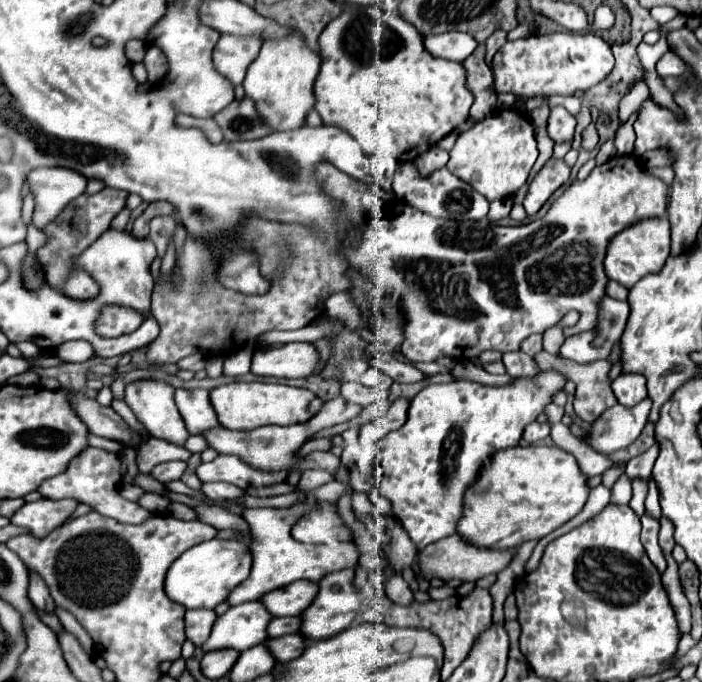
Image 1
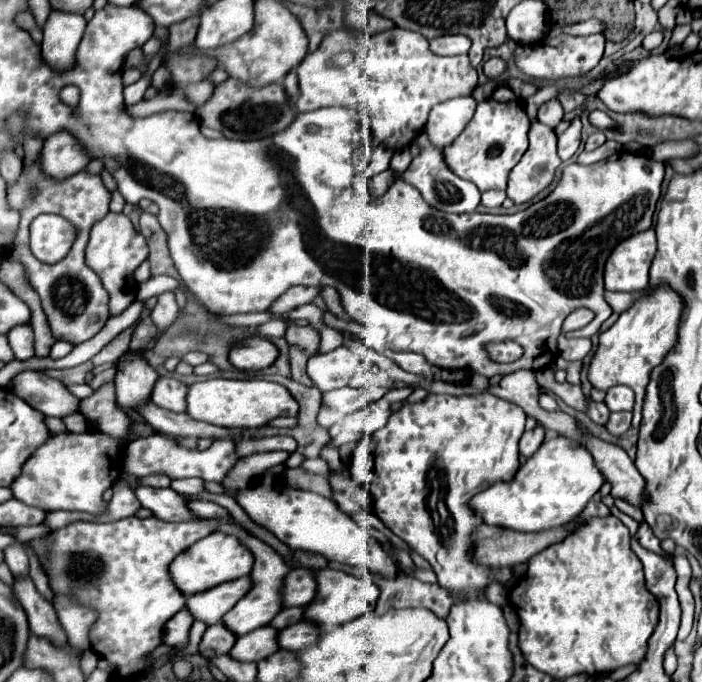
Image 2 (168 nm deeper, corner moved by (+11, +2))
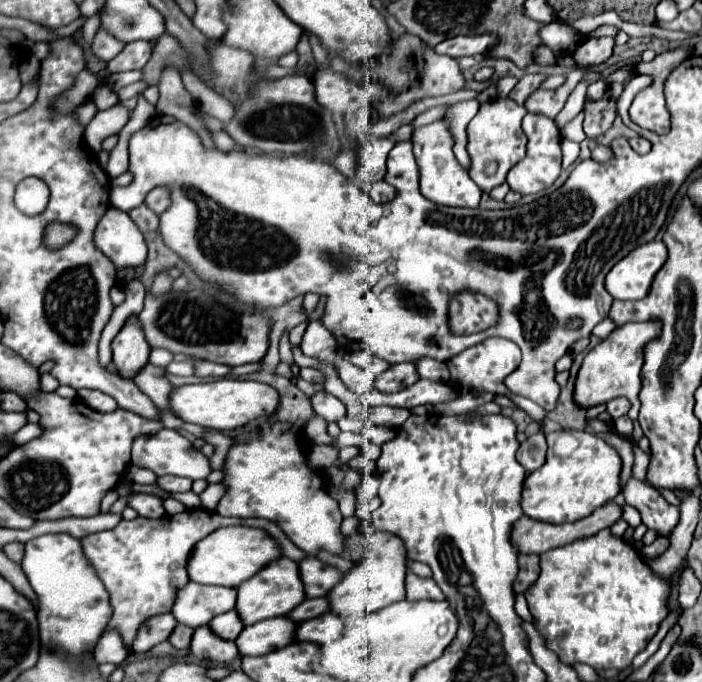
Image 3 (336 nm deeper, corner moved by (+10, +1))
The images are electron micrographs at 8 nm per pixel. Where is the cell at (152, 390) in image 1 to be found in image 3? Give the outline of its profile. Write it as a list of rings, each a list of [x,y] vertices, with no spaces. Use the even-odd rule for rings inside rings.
[[[129,316],[119,334],[113,338],[113,362],[123,378],[133,378],[147,362],[151,346],[145,342],[145,334],[141,334],[141,326],[137,326],[137,316]]]

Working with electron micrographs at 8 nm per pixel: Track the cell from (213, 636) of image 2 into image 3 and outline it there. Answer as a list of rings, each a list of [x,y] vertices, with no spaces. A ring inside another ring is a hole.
[[[237,610],[219,614],[217,618],[213,618],[213,622],[209,622],[209,626],[217,636],[221,636],[225,640],[235,640],[243,630],[243,622],[241,622]]]

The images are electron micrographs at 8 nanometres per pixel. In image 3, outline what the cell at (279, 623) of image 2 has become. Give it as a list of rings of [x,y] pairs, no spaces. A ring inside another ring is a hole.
[[[327,596],[307,598],[295,610],[291,610],[287,616],[295,622],[305,622],[305,620],[311,620],[311,618],[317,618],[317,616],[325,614],[327,610],[329,610],[329,598]]]

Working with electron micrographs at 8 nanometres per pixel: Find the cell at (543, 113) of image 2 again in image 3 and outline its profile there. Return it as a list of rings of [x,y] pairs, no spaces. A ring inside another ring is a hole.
[[[575,68],[575,72],[571,74],[571,78],[567,80],[567,86],[561,86],[559,90],[543,90],[543,88],[535,90],[535,92],[525,100],[527,112],[545,114],[545,116],[549,116],[549,118],[555,118],[555,116],[561,112],[561,108],[563,108],[567,96],[571,94],[571,90],[575,88],[575,84],[583,78],[583,74],[585,74],[585,72],[583,72],[581,68]]]

